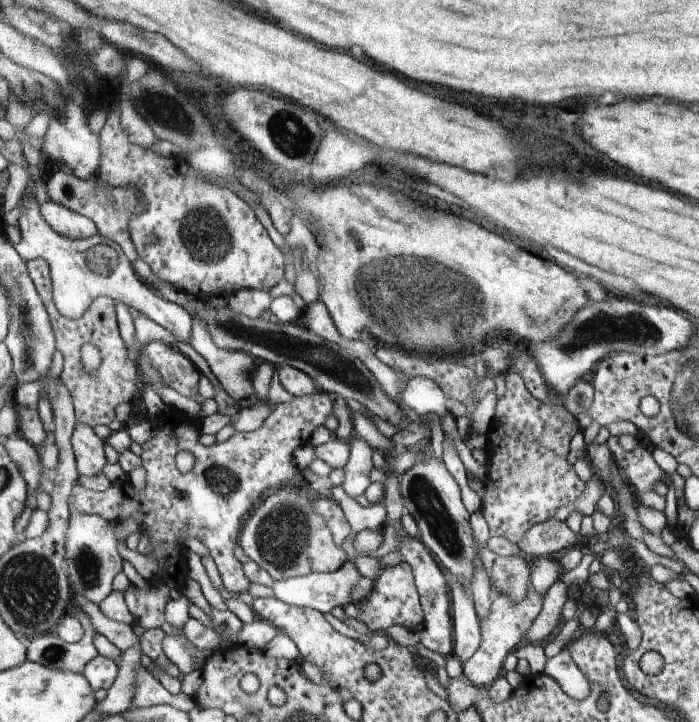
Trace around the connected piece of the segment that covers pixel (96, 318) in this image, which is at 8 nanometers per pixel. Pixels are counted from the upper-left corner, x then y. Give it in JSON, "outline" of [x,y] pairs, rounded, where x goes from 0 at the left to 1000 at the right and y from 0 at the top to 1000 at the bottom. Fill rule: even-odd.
{"outline":[[[46,359],[39,364],[41,380],[70,431],[80,463],[80,481],[90,490],[87,526],[107,548],[112,584],[123,584],[130,590],[149,587],[155,591],[167,579],[165,576],[167,562],[186,560],[199,543],[200,508],[186,494],[185,479],[170,463],[170,446],[167,446],[167,429],[165,429],[167,417],[159,411],[139,411],[117,439],[96,440],[87,435],[76,414],[74,380],[69,361]],[[124,475],[136,476],[146,490],[147,501],[137,517],[126,517],[117,497],[117,482]]]}

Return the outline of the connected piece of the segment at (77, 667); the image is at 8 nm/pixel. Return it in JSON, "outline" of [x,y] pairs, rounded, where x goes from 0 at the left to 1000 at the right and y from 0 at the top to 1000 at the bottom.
{"outline":[[[133,864],[124,867],[124,881],[120,881],[120,885],[112,891],[96,889],[80,878],[79,874],[50,881],[47,885],[37,889],[40,914],[89,929],[119,932],[123,922],[130,916],[144,910],[143,903],[139,900],[137,891],[134,889],[136,881],[137,875]]]}

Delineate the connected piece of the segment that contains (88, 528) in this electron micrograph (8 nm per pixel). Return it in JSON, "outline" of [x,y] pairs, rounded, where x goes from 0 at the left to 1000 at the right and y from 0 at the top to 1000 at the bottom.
{"outline":[[[102,711],[99,723],[94,789],[104,824],[122,824],[127,831],[142,837],[162,820],[163,805],[179,784],[165,731],[159,729],[159,722],[142,713]]]}

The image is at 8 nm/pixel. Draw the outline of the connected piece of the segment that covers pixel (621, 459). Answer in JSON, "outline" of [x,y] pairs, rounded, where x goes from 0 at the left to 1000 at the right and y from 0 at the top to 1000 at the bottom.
{"outline":[[[871,604],[866,614],[871,616],[877,629],[880,645],[890,652],[913,686],[931,681],[943,666],[953,666],[953,657],[948,657],[946,648],[934,640],[931,622],[917,615],[908,623],[891,623],[884,609],[881,604]]]}

